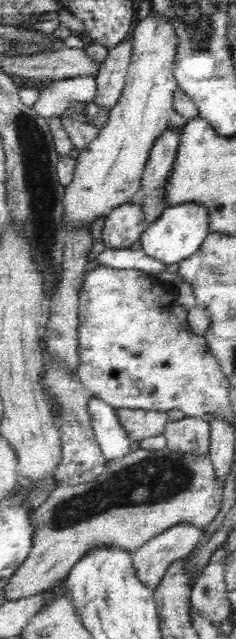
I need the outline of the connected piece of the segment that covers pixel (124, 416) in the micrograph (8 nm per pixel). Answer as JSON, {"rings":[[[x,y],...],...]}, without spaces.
{"rings":[[[118,409],[116,414],[131,442],[162,435],[168,421],[166,412],[156,410]]]}

